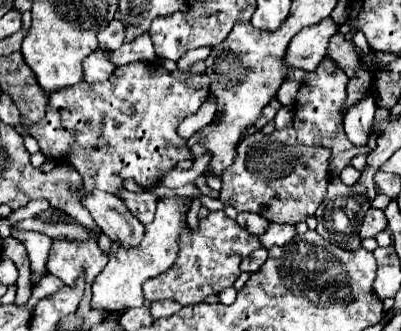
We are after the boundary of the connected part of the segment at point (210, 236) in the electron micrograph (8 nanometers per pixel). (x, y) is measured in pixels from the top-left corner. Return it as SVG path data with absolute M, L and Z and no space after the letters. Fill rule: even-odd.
M213 212L207 220L199 222L197 232L187 230L187 234L181 238L181 250L173 268L165 272L165 276L159 276L157 280L149 280L149 284L145 284L145 298L149 302L171 298L183 306L203 302L209 294L219 294L227 286L233 286L233 282L241 274L241 260L257 248L261 248L259 236L249 234L235 220L227 220L225 212Z

